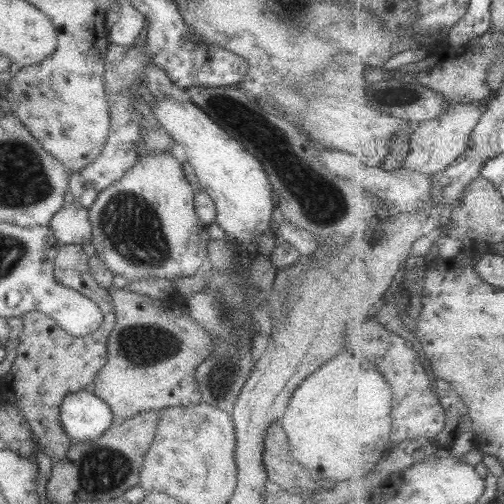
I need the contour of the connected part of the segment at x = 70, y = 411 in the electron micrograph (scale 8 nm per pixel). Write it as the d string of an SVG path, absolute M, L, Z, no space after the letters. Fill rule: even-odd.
M81 390L63 398L59 421L63 431L75 442L97 439L116 419L97 396Z

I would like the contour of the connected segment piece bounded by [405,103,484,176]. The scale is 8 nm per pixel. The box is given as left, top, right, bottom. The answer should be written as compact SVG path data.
M454 103L449 105L441 116L418 124L410 139L409 158L405 158L407 166L413 168L413 171L419 171L429 176L444 171L471 146L472 132L480 123L483 113L483 110L479 110L475 103Z

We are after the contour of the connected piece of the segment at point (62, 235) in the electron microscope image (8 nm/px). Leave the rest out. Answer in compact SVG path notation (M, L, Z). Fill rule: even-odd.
M77 201L62 206L49 221L48 227L59 244L78 244L90 240L92 226L88 212Z

